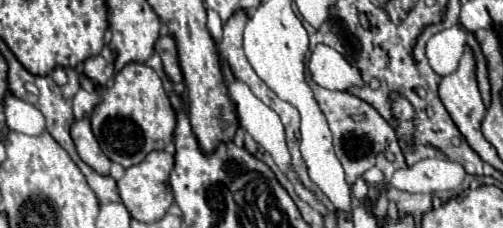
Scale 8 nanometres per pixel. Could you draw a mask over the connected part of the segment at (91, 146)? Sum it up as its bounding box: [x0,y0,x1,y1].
[72,120,112,176]

